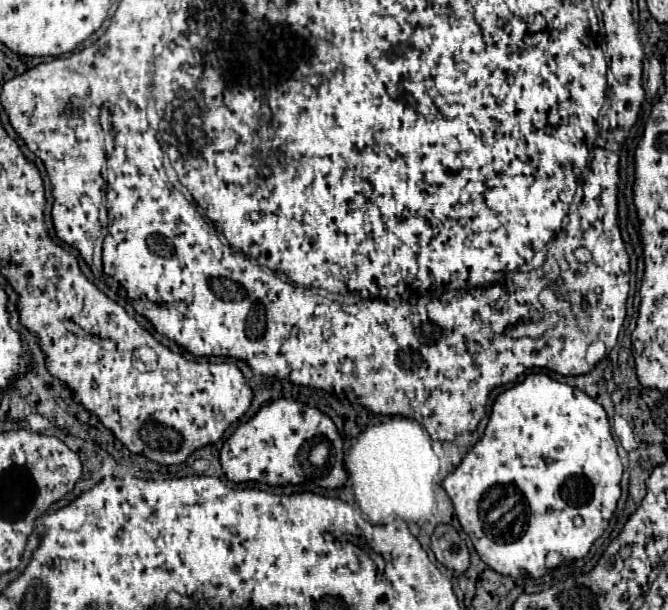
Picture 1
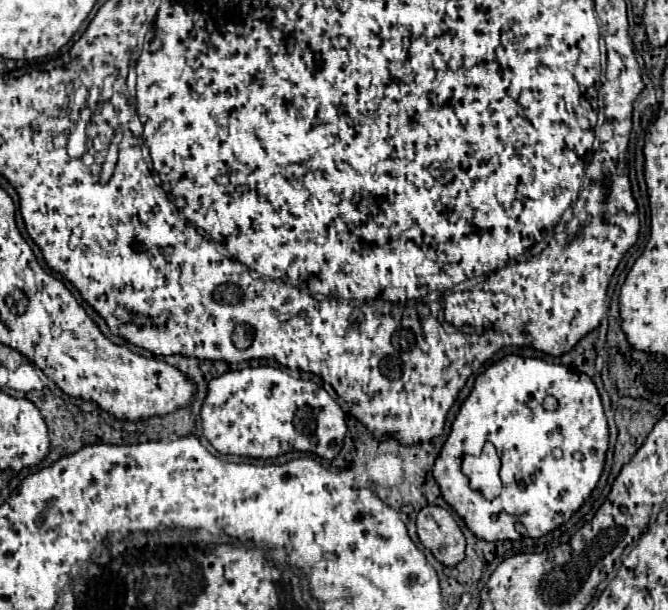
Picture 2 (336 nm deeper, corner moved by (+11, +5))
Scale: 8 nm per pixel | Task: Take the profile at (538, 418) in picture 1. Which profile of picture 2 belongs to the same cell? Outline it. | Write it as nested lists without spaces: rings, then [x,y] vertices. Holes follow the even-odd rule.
[[[505,356],[503,360],[491,364],[483,374],[477,376],[475,386],[467,400],[463,402],[451,434],[435,460],[433,478],[437,480],[445,502],[465,520],[467,528],[485,542],[499,540],[523,540],[523,538],[541,538],[565,524],[591,496],[593,488],[599,482],[605,454],[609,446],[609,428],[607,418],[601,406],[599,392],[593,380],[585,374],[569,372],[561,364],[549,364],[541,358],[523,358],[523,356]],[[547,396],[557,398],[557,410],[547,412],[543,400]],[[485,442],[491,442],[497,448],[501,458],[501,494],[487,502],[471,486],[469,478],[461,472],[463,454],[479,454]]]

